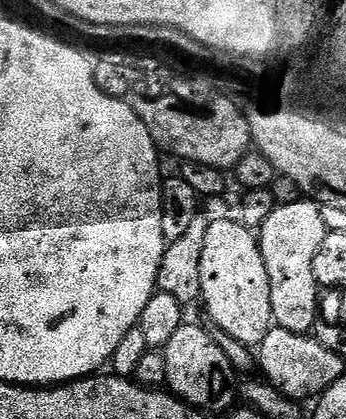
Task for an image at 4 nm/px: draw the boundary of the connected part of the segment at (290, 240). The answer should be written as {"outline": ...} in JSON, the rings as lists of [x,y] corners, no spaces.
{"outline":[[[309,198],[291,204],[278,204],[262,223],[258,245],[262,248],[264,266],[268,270],[272,314],[277,327],[306,334],[318,323],[320,289],[316,274],[312,274],[312,262],[316,259],[316,250],[320,250],[320,242],[324,242],[326,233],[322,208]]]}

